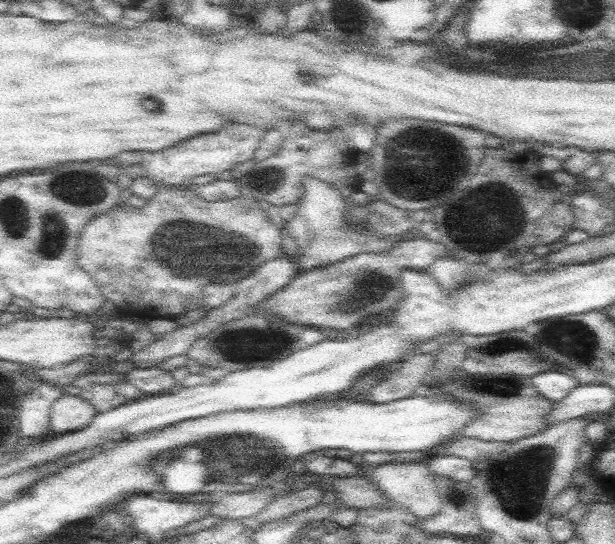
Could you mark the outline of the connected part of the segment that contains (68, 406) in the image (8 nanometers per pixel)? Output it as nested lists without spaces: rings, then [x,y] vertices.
[[[64,393],[52,405],[49,435],[45,438],[52,439],[53,435],[63,436],[63,434],[80,431],[87,427],[97,414],[96,407],[80,395]]]

